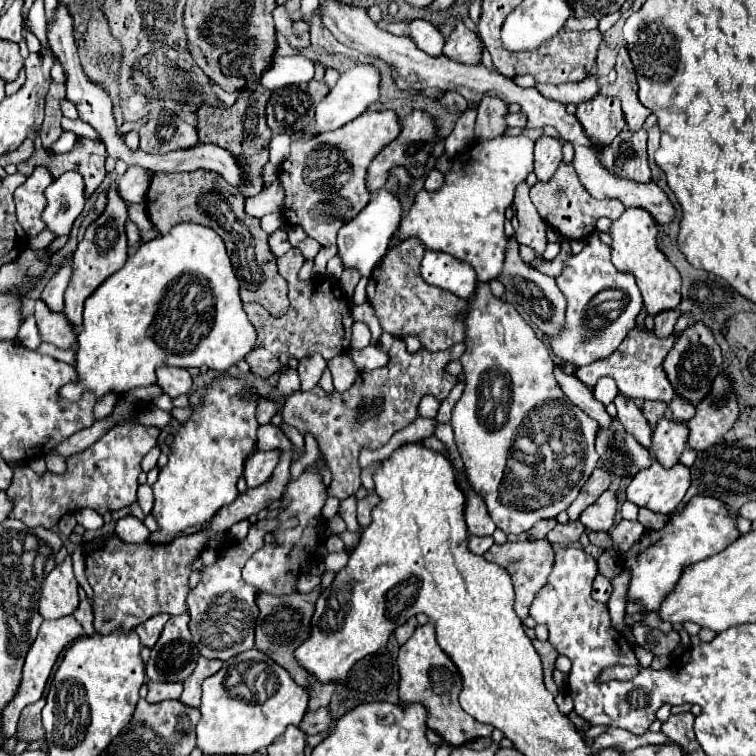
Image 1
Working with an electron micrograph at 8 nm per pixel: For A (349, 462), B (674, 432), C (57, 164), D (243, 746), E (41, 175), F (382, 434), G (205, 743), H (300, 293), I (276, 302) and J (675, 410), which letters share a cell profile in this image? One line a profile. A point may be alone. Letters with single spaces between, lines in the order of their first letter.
A F
B
C
D G
E
H
I
J

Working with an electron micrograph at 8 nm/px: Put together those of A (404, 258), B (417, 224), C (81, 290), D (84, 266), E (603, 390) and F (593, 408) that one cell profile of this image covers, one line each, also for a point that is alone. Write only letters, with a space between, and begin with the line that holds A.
A
B
C D
E
F

